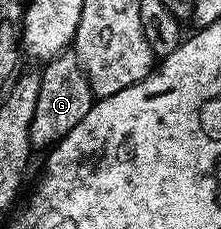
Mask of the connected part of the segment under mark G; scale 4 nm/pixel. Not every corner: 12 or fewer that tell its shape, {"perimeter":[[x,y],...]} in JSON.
{"perimeter":[[75,52],[39,70],[30,139],[61,141],[94,104]]}

